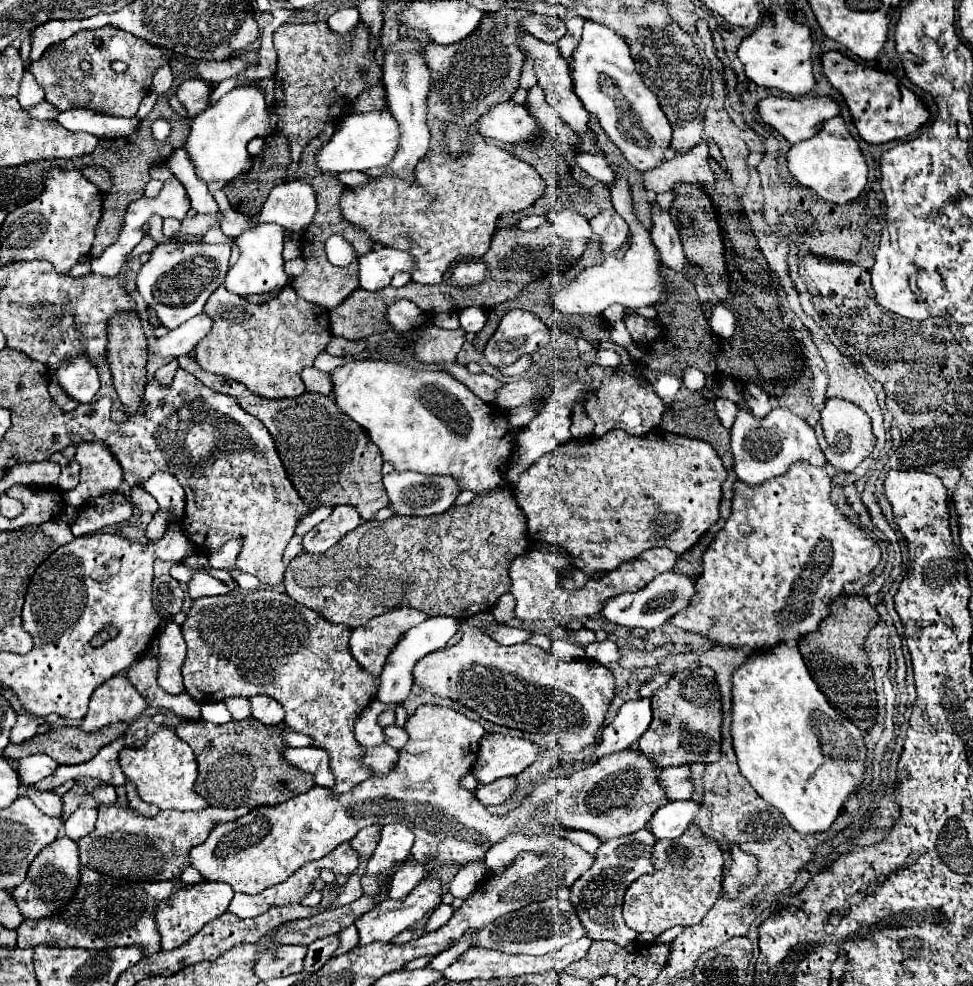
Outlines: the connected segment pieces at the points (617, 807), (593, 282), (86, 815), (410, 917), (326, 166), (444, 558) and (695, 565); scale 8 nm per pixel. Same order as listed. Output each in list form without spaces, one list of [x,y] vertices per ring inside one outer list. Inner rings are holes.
[[[420,705],[416,709],[416,713],[406,721],[404,725],[404,731],[408,733],[408,743],[400,749],[400,759],[396,763],[396,767],[390,771],[390,775],[376,775],[376,777],[370,777],[366,779],[364,783],[360,783],[358,787],[354,787],[352,791],[348,791],[346,795],[340,795],[340,797],[330,797],[330,791],[326,787],[312,787],[310,791],[302,793],[302,795],[296,795],[292,799],[288,799],[286,803],[280,803],[280,805],[264,805],[264,807],[256,807],[252,809],[248,815],[240,817],[240,819],[234,819],[234,821],[228,821],[228,823],[220,823],[216,825],[216,829],[210,833],[210,837],[206,839],[204,843],[196,845],[190,849],[190,863],[192,867],[204,877],[204,881],[220,881],[220,883],[228,883],[232,885],[234,891],[240,891],[240,893],[248,893],[248,895],[256,895],[260,891],[264,891],[266,887],[272,887],[272,885],[278,885],[282,881],[286,881],[290,875],[294,875],[298,871],[298,867],[302,867],[304,863],[308,861],[316,861],[316,859],[322,859],[326,857],[330,851],[334,851],[340,843],[346,843],[350,841],[360,829],[368,827],[368,825],[374,825],[374,823],[380,823],[380,825],[388,825],[388,823],[402,823],[406,827],[410,827],[416,835],[416,843],[412,847],[412,857],[428,871],[436,871],[440,867],[466,867],[470,861],[482,861],[486,857],[486,851],[494,845],[494,843],[500,843],[504,837],[512,835],[512,833],[524,833],[524,835],[550,835],[554,829],[578,829],[578,831],[586,831],[586,833],[592,833],[596,835],[598,839],[610,839],[610,837],[622,837],[622,835],[630,835],[630,833],[636,833],[640,829],[646,827],[650,815],[654,815],[654,811],[660,807],[660,803],[664,803],[662,799],[662,789],[658,787],[658,771],[654,771],[654,767],[650,767],[650,763],[646,763],[646,755],[642,755],[642,751],[638,749],[628,749],[628,751],[618,751],[614,755],[606,755],[602,757],[600,761],[596,761],[592,767],[586,767],[586,769],[580,769],[576,771],[572,777],[566,777],[566,779],[548,779],[544,781],[542,785],[538,785],[522,803],[520,807],[516,807],[514,811],[510,811],[508,815],[488,815],[486,807],[482,803],[478,803],[478,799],[474,799],[474,793],[472,791],[466,791],[464,787],[460,787],[458,783],[458,777],[462,777],[468,769],[474,767],[476,763],[476,757],[478,757],[478,741],[480,737],[486,733],[484,727],[472,719],[468,719],[466,715],[460,715],[452,709],[446,709],[446,707],[438,707],[438,705]]]
[[[616,177],[616,185],[612,187],[612,203],[614,209],[624,217],[630,225],[630,247],[622,259],[604,259],[604,263],[584,269],[576,275],[576,279],[568,283],[558,283],[550,289],[552,307],[562,315],[580,315],[592,317],[602,315],[602,311],[612,305],[620,303],[624,307],[650,307],[652,303],[660,301],[666,295],[666,285],[660,281],[660,263],[658,263],[658,249],[650,241],[650,231],[642,223],[638,223],[632,207],[632,197],[628,189],[626,177]]]
[[[78,807],[64,823],[64,831],[66,837],[70,837],[72,841],[78,841],[80,837],[88,835],[94,829],[98,817],[98,809],[86,809],[86,807]]]
[[[428,877],[420,881],[420,885],[404,899],[404,901],[392,901],[392,899],[384,899],[382,903],[378,903],[370,913],[362,915],[354,925],[360,931],[360,945],[368,945],[372,941],[392,941],[392,937],[396,937],[398,933],[402,933],[404,929],[412,927],[418,919],[422,919],[428,911],[434,911],[440,905],[440,881],[430,881]]]
[[[388,109],[366,115],[348,115],[334,131],[332,139],[316,151],[314,165],[322,173],[366,171],[372,167],[386,167],[392,161],[396,149],[398,149],[398,123],[394,123],[394,117],[388,113]]]
[[[502,487],[490,495],[476,497],[464,507],[452,507],[440,515],[366,521],[326,553],[302,553],[300,557],[294,557],[284,573],[284,585],[286,593],[298,603],[320,613],[330,623],[344,623],[350,629],[398,607],[414,607],[428,617],[448,615],[466,621],[476,613],[490,611],[498,597],[508,593],[508,569],[512,559],[524,553],[528,545],[526,537],[526,517],[514,503],[512,489]]]
[[[720,519],[720,523],[716,523],[714,527],[710,527],[708,533],[704,533],[702,539],[700,539],[692,549],[688,549],[686,553],[682,553],[682,555],[678,557],[678,563],[674,565],[674,571],[686,573],[686,575],[690,575],[690,579],[696,579],[696,577],[702,573],[702,555],[704,555],[704,551],[708,549],[708,545],[712,543],[712,539],[716,537],[718,527],[722,527],[722,525],[724,525],[724,521]]]

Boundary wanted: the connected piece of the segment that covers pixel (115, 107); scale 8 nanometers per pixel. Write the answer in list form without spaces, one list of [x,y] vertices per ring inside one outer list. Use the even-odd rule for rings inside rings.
[[[104,25],[100,29],[78,31],[66,41],[50,45],[44,55],[30,65],[30,73],[44,89],[46,101],[52,103],[58,111],[82,107],[114,117],[134,117],[142,97],[150,89],[152,75],[164,63],[166,59],[162,57],[160,49],[152,47],[148,41],[130,35],[118,27]],[[82,61],[92,63],[90,73],[84,73],[80,69]],[[112,61],[126,61],[128,69],[124,73],[114,73],[110,67]]]

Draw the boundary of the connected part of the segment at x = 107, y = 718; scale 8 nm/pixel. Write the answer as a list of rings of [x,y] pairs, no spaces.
[[[126,675],[102,683],[90,699],[90,709],[80,725],[82,731],[98,731],[116,721],[132,721],[148,709],[148,701]]]

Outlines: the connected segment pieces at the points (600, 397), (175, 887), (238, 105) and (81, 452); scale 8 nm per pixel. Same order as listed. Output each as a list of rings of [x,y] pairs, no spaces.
[[[588,367],[588,375],[592,377],[592,385],[588,391],[588,399],[584,403],[586,415],[594,421],[594,435],[604,435],[606,431],[612,429],[622,429],[630,435],[646,435],[650,429],[658,427],[662,413],[664,413],[664,403],[662,399],[654,393],[652,385],[640,385],[638,379],[612,369],[612,367]]]
[[[82,869],[82,883],[76,891],[76,897],[72,899],[72,903],[56,915],[56,919],[40,919],[38,923],[34,921],[22,921],[22,925],[16,929],[18,931],[18,947],[36,947],[36,945],[48,945],[48,947],[80,947],[80,949],[114,949],[114,947],[140,947],[142,949],[142,955],[144,957],[150,957],[154,953],[160,951],[160,933],[156,929],[156,919],[154,919],[154,913],[156,913],[156,907],[166,901],[166,897],[170,899],[170,895],[174,895],[176,891],[180,891],[182,887],[192,887],[190,883],[184,883],[182,879],[174,879],[174,881],[158,881],[158,883],[130,883],[130,881],[118,881],[118,879],[112,879],[112,877],[106,877],[106,875],[98,875],[96,871],[90,871],[90,869]]]
[[[242,85],[232,91],[228,91],[224,97],[218,99],[218,103],[210,105],[206,111],[194,117],[190,137],[184,145],[184,149],[190,153],[198,175],[206,181],[232,181],[238,175],[246,173],[252,167],[252,161],[248,159],[246,145],[254,137],[268,137],[274,133],[278,123],[276,111],[270,111],[270,107],[264,101],[264,91],[254,85]]]
[[[78,443],[74,459],[80,463],[80,483],[70,491],[62,491],[62,501],[66,505],[82,507],[90,497],[104,495],[106,491],[118,491],[124,481],[120,463],[104,443]]]

